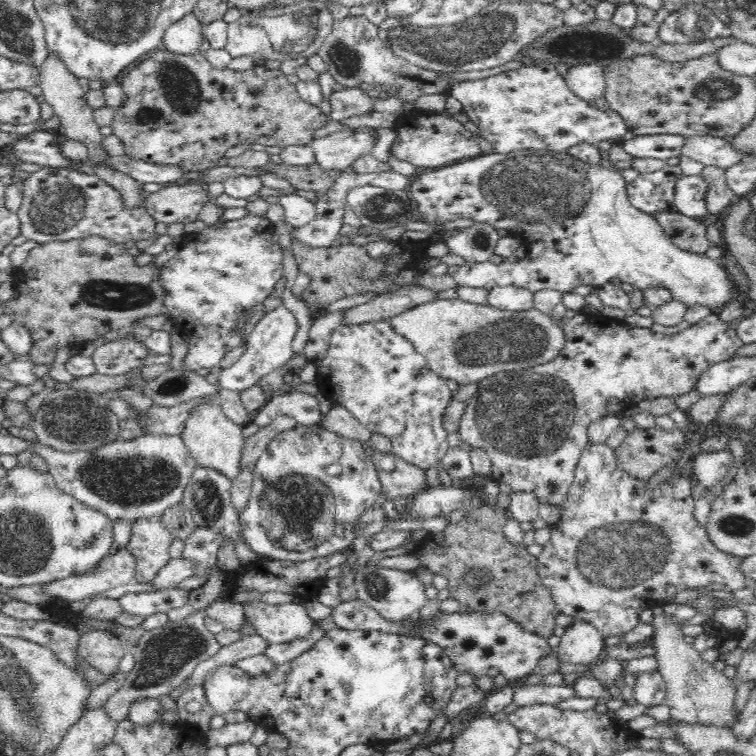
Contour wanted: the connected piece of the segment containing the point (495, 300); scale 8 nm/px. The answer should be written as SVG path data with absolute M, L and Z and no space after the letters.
M517 286L494 287L488 292L488 305L510 312L532 310L534 293Z

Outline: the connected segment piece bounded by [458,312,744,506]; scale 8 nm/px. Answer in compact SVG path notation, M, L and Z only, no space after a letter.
M582 312L576 314L574 318L567 318L564 316L562 319L554 319L556 325L562 326L565 332L565 347L564 350L552 361L543 365L533 366L528 370L512 371L512 372L499 372L491 377L484 378L479 382L476 394L470 398L466 403L464 414L459 424L459 433L461 436L461 443L467 448L480 448L488 453L491 462L491 472L489 477L497 482L505 482L511 486L514 493L525 492L534 493L540 503L553 504L560 506L565 500L575 479L575 468L577 462L580 460L581 453L584 448L590 443L590 436L588 436L588 427L596 420L611 414L614 411L620 411L626 407L631 407L643 400L652 400L658 396L678 397L686 392L690 392L695 388L697 380L700 375L708 370L709 366L717 362L724 362L730 360L742 348L743 342L736 334L735 326L728 325L717 316L717 313L712 313L708 318L702 319L699 323L690 325L682 331L675 334L661 334L653 332L650 328L631 326L625 323L621 318L611 319L600 315L594 318L586 318Z

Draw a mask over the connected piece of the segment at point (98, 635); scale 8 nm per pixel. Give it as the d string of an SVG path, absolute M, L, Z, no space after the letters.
M97 629L81 634L78 653L96 671L112 677L120 671L120 662L126 654L126 649L116 636Z

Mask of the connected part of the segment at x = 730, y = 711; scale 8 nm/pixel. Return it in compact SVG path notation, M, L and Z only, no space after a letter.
M667 613L661 617L655 616L653 620L655 658L661 680L667 687L665 704L670 707L671 721L734 728L742 714L735 711L738 686L735 680L727 678L713 664L703 661L692 641L683 636L682 621Z

